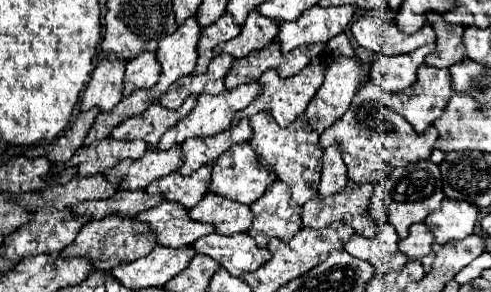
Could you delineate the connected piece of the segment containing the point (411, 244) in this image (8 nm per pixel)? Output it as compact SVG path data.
M415 223L413 227L409 227L407 239L399 241L399 249L409 257L409 261L421 261L429 271L433 259L433 241L433 233L425 227L425 223Z

